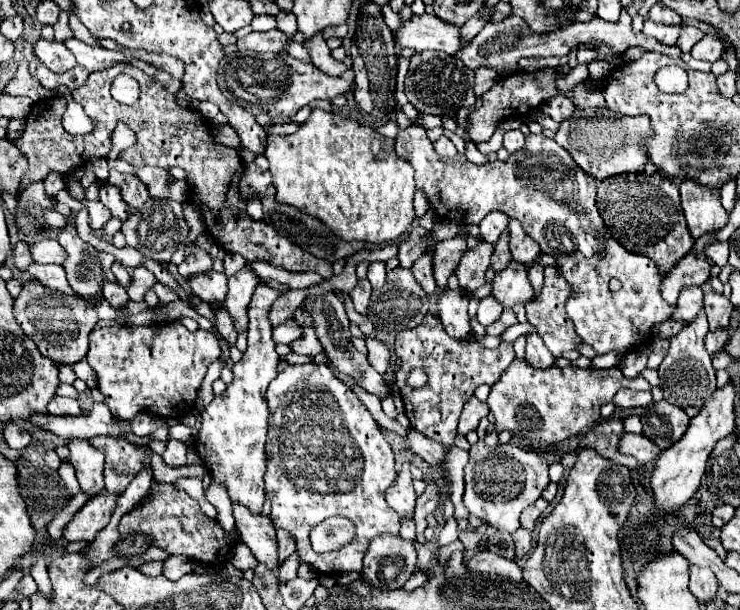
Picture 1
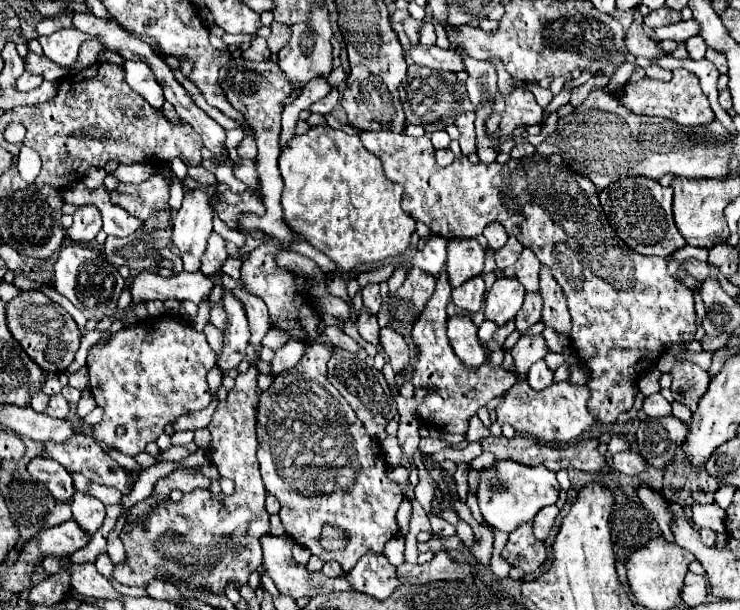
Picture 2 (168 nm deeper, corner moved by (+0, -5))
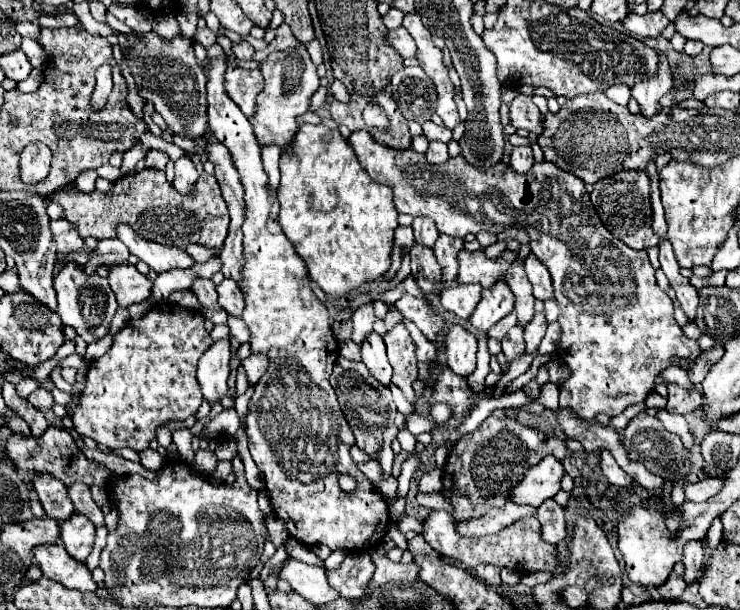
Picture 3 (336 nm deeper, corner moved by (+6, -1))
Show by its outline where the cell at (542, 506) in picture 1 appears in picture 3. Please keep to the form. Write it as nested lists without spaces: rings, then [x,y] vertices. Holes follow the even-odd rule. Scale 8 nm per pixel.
[[[554,500],[542,502],[542,506],[538,506],[536,518],[542,524],[542,538],[548,544],[560,544],[566,538],[564,508],[560,504],[556,504]]]

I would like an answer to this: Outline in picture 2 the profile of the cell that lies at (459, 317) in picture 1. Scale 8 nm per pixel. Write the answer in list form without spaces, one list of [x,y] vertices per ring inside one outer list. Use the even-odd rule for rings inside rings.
[[[454,314],[448,318],[448,340],[452,350],[456,352],[456,356],[460,356],[466,366],[474,368],[482,366],[486,358],[484,348],[478,344],[476,332],[478,328],[466,314]]]

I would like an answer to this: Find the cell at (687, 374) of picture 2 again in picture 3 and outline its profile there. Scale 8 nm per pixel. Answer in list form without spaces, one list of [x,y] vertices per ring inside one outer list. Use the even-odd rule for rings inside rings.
[[[676,384],[668,386],[668,404],[666,404],[668,412],[688,414],[688,412],[694,412],[700,404],[702,404],[702,396],[700,396],[698,390],[688,392],[688,390],[682,390]]]

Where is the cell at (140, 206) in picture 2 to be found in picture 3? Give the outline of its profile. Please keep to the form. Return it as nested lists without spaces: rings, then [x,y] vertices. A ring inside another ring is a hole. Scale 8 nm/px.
[[[146,168],[142,172],[130,172],[120,176],[110,192],[80,192],[74,186],[66,190],[58,190],[50,196],[52,202],[64,208],[64,218],[72,222],[80,234],[80,238],[94,236],[116,238],[116,226],[128,224],[134,228],[144,240],[152,240],[164,246],[186,248],[188,244],[202,244],[208,248],[220,248],[228,234],[228,210],[222,198],[220,186],[212,174],[202,172],[190,196],[182,196],[174,190],[174,186],[166,180],[166,174],[160,170]]]

